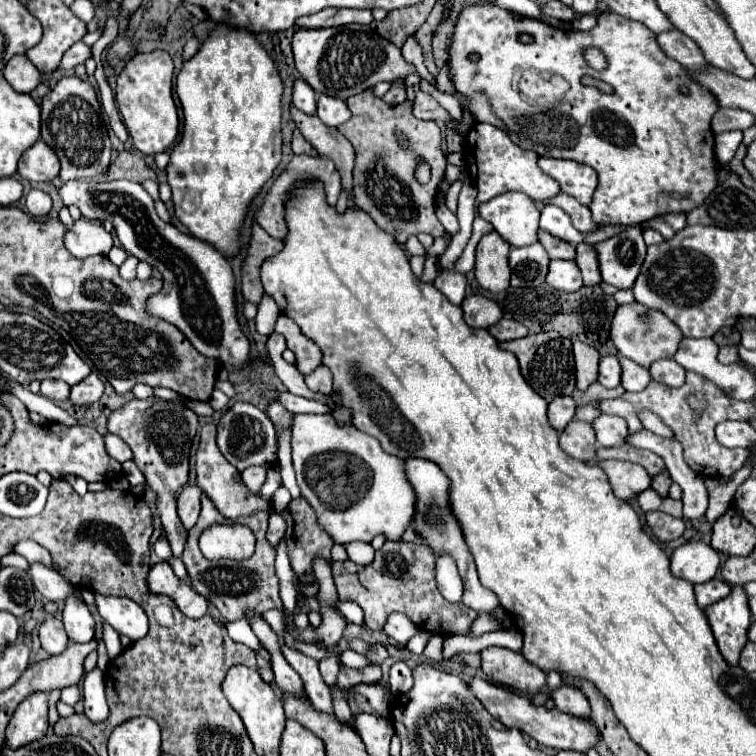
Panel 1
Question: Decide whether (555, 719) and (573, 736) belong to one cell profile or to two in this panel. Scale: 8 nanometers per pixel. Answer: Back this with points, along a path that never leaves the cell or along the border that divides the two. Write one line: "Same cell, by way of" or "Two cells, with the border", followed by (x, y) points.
Same cell, by way of (564, 727)

